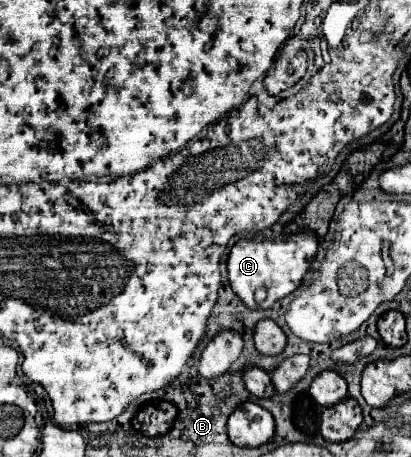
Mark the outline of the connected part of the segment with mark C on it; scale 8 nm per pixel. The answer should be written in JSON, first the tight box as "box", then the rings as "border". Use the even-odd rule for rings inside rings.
{"box":[228,231,318,309],"border":[[[312,231],[298,233],[292,237],[278,237],[278,239],[256,239],[256,241],[238,241],[230,255],[228,255],[228,281],[232,291],[248,305],[248,309],[268,309],[282,297],[290,295],[302,285],[304,275],[308,273],[312,261],[318,253],[318,241]],[[258,287],[266,289],[266,299],[262,303],[254,301],[254,291]]]}

